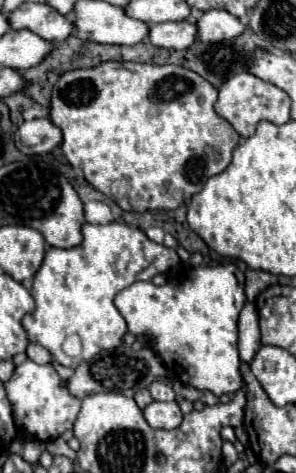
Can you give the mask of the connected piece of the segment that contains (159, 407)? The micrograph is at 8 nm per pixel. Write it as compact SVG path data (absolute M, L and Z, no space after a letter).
M152 402L144 408L144 418L152 428L166 428L172 430L180 426L182 412L176 402Z

